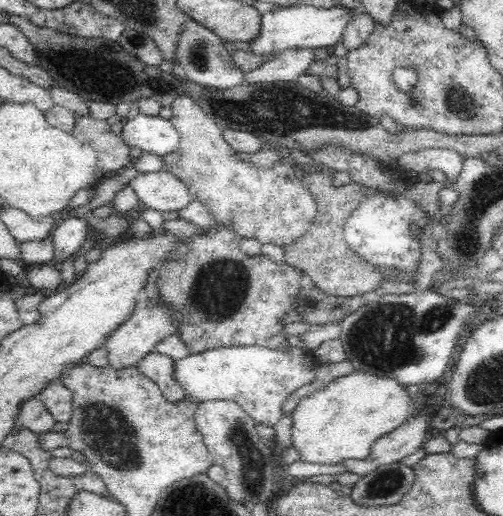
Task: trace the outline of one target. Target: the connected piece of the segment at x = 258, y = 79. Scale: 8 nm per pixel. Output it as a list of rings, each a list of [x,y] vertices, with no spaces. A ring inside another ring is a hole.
[[[311,48],[285,50],[285,53],[267,59],[257,70],[245,73],[241,84],[297,80],[314,60],[313,53]]]

